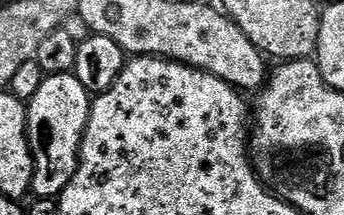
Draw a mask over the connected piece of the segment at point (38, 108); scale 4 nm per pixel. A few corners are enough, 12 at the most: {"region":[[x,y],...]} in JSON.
{"region":[[54,73],[28,98],[32,196],[57,199],[81,161],[91,95]]}

